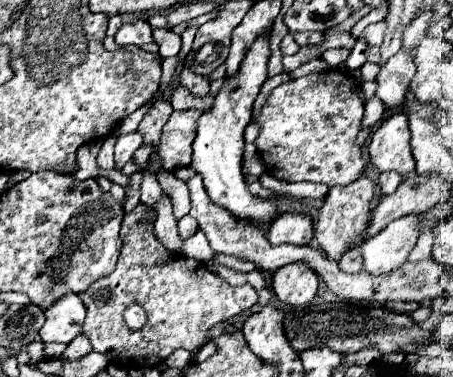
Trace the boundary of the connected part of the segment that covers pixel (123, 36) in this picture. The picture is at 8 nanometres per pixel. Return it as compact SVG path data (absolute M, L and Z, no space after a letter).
M145 20L128 22L116 34L116 42L120 46L124 46L124 44L138 44L141 47L144 44L148 44L150 40L152 40L152 28Z

